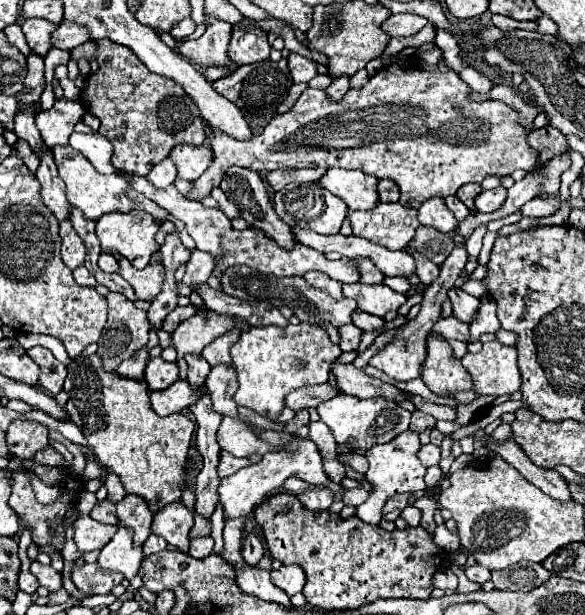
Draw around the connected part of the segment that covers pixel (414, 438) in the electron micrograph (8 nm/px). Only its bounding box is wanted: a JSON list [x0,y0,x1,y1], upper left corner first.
[356,430,426,524]

